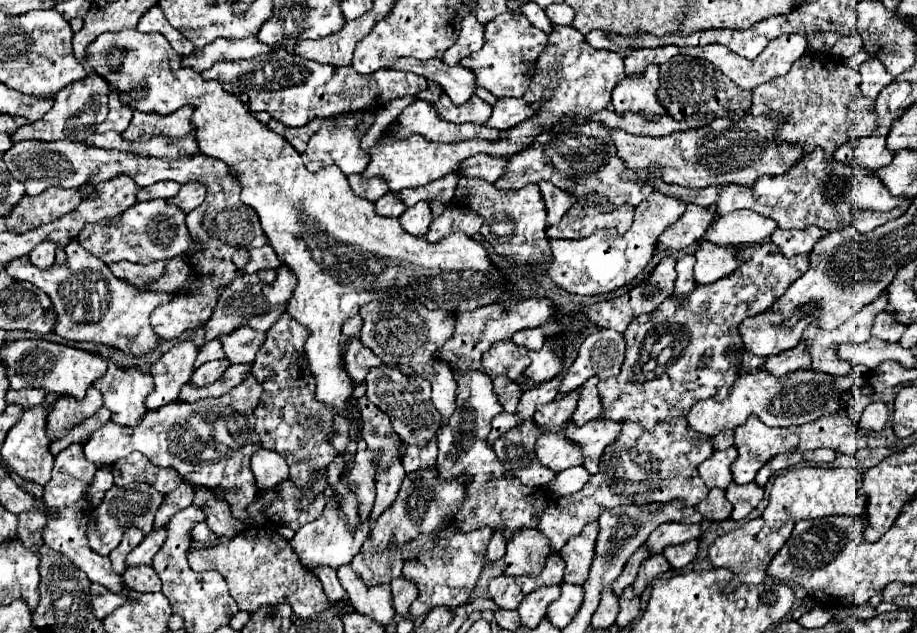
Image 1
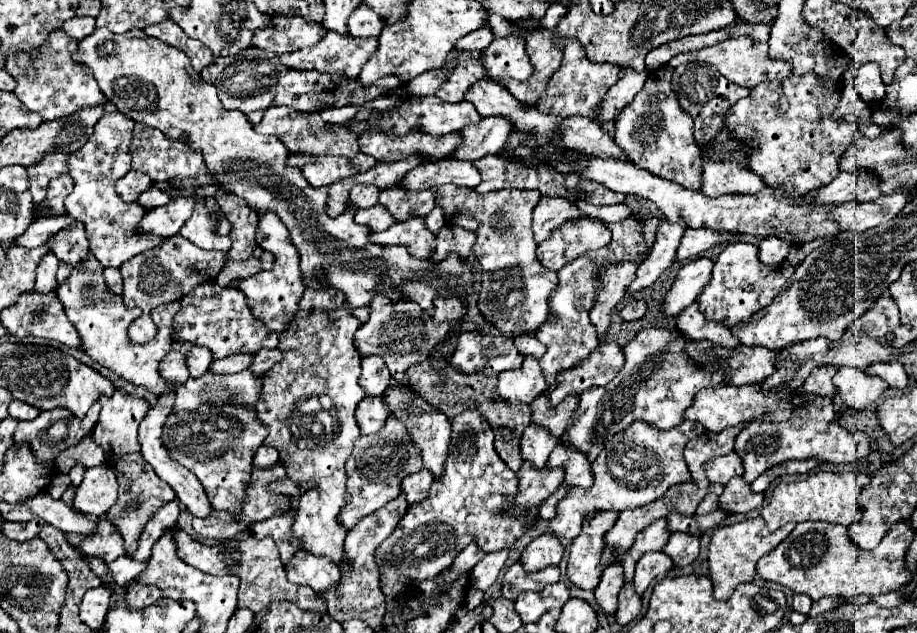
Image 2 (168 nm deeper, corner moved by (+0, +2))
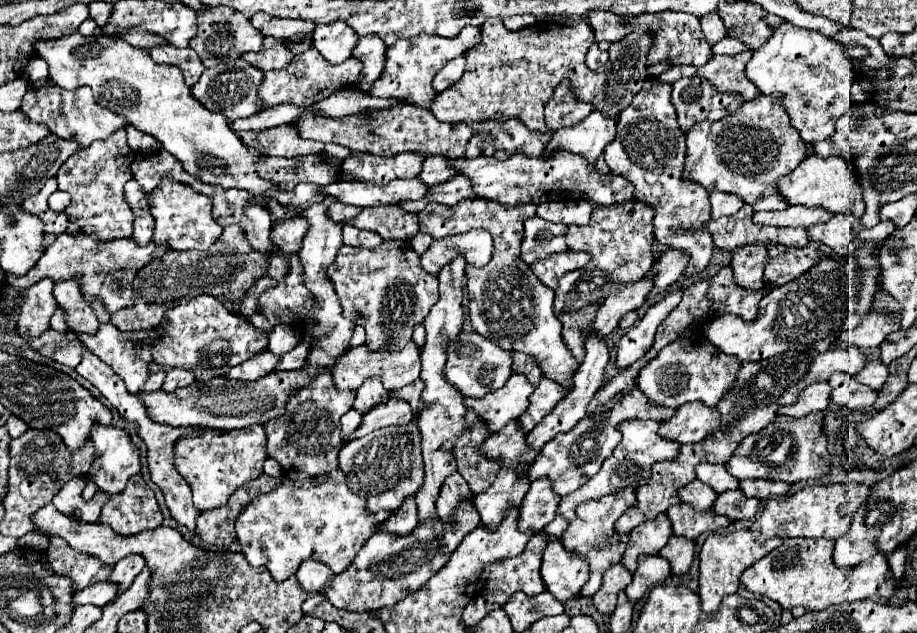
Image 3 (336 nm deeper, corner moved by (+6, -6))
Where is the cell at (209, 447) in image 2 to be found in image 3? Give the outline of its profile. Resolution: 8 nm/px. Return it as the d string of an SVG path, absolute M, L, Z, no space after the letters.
M250 425L246 429L234 429L224 435L208 429L202 437L188 437L174 447L176 469L188 481L194 493L194 507L200 511L226 505L230 495L246 481L262 473L262 465L268 457L266 435L262 425Z

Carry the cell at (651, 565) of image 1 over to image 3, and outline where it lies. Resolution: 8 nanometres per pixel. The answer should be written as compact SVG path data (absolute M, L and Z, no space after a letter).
M658 555L638 557L638 567L632 575L632 583L626 587L626 595L632 603L644 597L644 593L656 585L662 585L670 575L670 563Z

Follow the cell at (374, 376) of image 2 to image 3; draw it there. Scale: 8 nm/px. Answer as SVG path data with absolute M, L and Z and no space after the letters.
M378 377L364 381L362 387L356 391L356 399L354 399L354 409L358 413L368 413L372 407L386 403L388 401L388 391L382 389L382 383L378 381Z

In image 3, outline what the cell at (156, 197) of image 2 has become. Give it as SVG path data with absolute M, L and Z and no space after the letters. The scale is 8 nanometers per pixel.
M150 215L138 217L134 221L134 235L132 235L132 239L138 245L148 245L152 241L152 235L154 235L154 219Z

